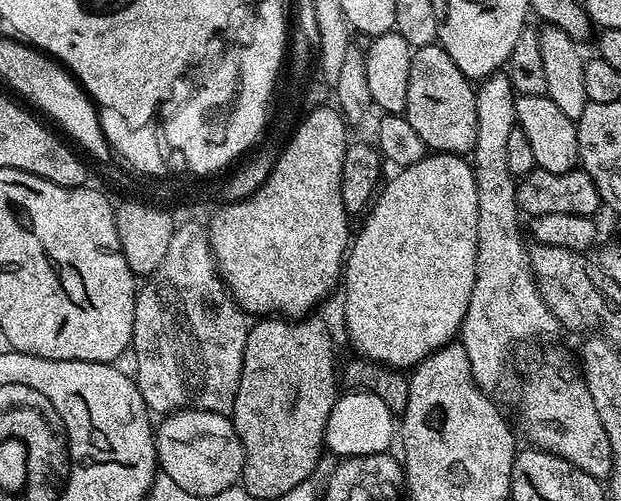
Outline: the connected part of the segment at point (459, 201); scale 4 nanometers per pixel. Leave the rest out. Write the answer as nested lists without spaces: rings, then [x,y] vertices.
[[[434,152],[426,155],[422,161],[411,167],[394,172],[394,177],[384,182],[367,216],[365,226],[356,230],[347,250],[343,266],[343,289],[345,285],[345,325],[349,328],[349,341],[353,344],[353,353],[367,361],[377,361],[388,365],[390,369],[412,370],[424,357],[430,357],[437,349],[448,345],[461,332],[461,324],[467,315],[467,303],[471,303],[471,291],[475,287],[477,270],[477,184],[473,166],[464,156],[455,153]]]

